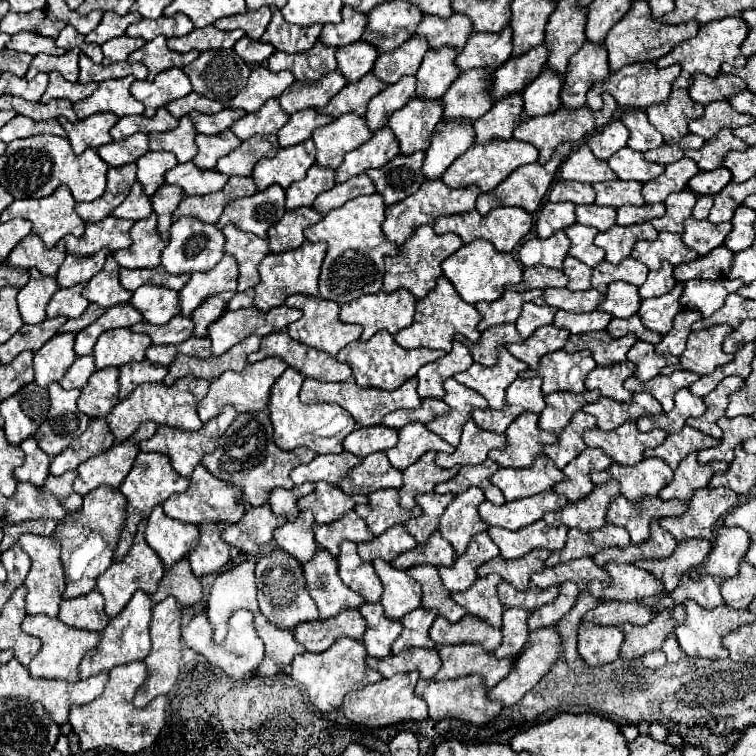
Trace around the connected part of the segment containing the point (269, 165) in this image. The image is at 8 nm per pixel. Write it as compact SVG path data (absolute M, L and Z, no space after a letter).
M308 139L300 145L280 149L272 159L260 159L252 171L258 191L274 183L286 189L290 183L306 177L306 171L314 165L314 153L316 149L312 147L312 139Z

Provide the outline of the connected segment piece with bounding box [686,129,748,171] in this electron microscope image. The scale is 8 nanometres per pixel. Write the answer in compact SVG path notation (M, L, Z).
M722 129L714 139L706 141L702 149L686 151L686 157L694 159L700 171L714 171L716 167L722 167L722 159L728 155L728 151L746 151L746 147L748 145L734 137L730 129Z

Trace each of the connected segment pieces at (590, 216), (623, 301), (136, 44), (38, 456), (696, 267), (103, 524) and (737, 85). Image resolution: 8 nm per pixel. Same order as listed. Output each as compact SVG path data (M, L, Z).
M578 205L576 207L576 221L582 225L596 227L598 231L606 231L616 223L616 209L614 207L600 207L592 205Z
M610 283L610 289L606 293L606 299L598 305L598 311L606 311L612 317L632 317L638 313L640 307L640 295L638 295L638 287L630 285L630 283Z
M128 35L110 39L108 43L102 45L104 59L106 59L106 61L124 61L132 51L140 49L144 43L146 43L144 39L132 39L132 37L128 37Z
M30 437L26 441L20 443L20 449L24 451L26 455L26 461L22 467L14 469L14 477L18 481L28 481L28 483L34 483L36 487L42 487L46 477L50 475L48 473L48 467L50 467L50 457L38 447L38 443Z
M716 247L706 257L698 257L694 263L682 263L674 267L674 277L680 283L690 279L724 279L730 273L734 253L730 249Z
M98 487L84 497L82 509L78 515L68 515L62 523L58 523L54 537L62 545L60 559L66 571L66 591L64 599L80 597L90 593L96 587L96 577L106 571L114 559L114 551L120 539L120 533L126 523L126 497L118 489Z
M720 73L716 79L710 79L706 75L696 75L690 85L690 97L702 107L706 107L712 101L730 99L738 91L744 91L744 89L746 89L746 83L738 79L736 75Z

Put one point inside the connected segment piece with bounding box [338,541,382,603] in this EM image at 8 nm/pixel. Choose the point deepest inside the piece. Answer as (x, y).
(357, 574)

